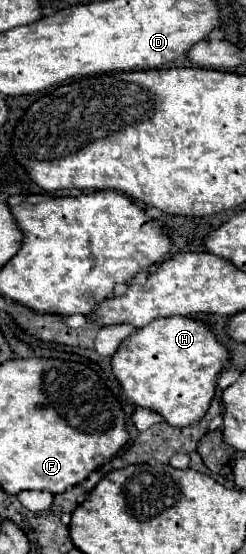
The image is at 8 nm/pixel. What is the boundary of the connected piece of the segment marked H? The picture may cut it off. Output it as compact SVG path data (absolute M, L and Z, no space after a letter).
M170 316L156 318L128 336L112 356L112 372L120 380L124 394L138 406L164 416L172 426L200 422L216 392L218 374L230 360L230 350L216 338L212 328L196 318Z

